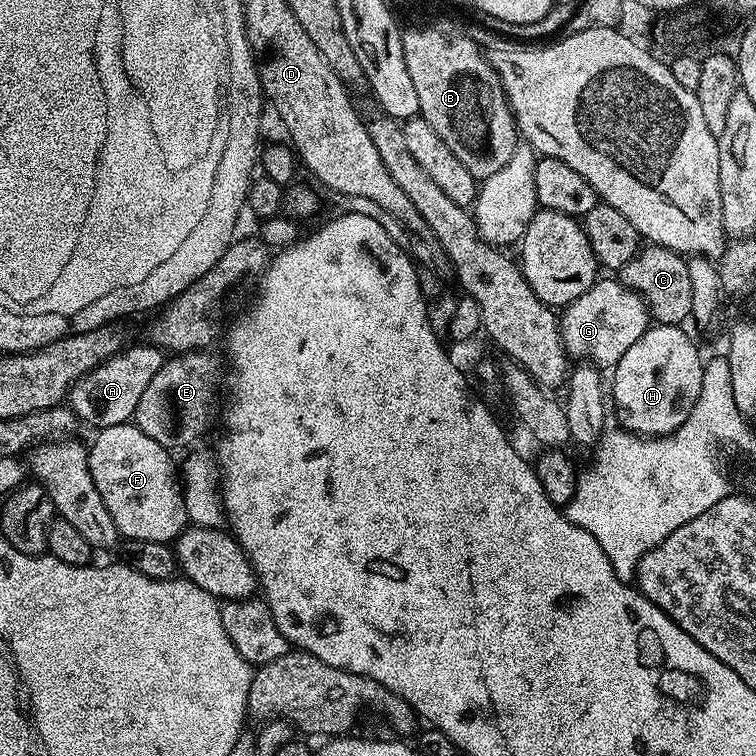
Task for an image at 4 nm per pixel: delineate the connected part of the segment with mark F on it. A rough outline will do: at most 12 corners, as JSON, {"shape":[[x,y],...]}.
{"shape":[[132,422],[99,429],[90,478],[121,537],[190,521],[173,453]]}

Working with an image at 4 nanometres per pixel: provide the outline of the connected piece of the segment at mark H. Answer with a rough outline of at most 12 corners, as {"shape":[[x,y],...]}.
{"shape":[[653,323],[611,369],[621,429],[669,436],[688,421],[705,361]]}

